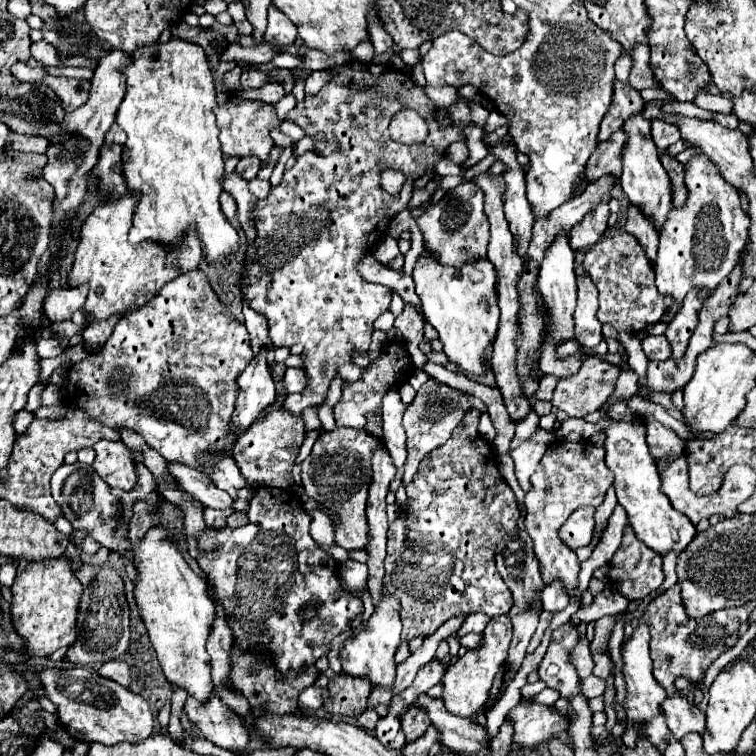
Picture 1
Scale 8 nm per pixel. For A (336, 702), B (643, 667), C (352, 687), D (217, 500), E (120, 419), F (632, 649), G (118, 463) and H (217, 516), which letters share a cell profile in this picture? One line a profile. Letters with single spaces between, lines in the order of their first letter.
A C
B F
D
E
G
H

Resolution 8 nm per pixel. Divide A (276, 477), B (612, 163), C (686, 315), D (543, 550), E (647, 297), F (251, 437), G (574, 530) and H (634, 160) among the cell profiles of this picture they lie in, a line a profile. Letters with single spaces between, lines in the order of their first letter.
A F
B
C
D
E
G
H

